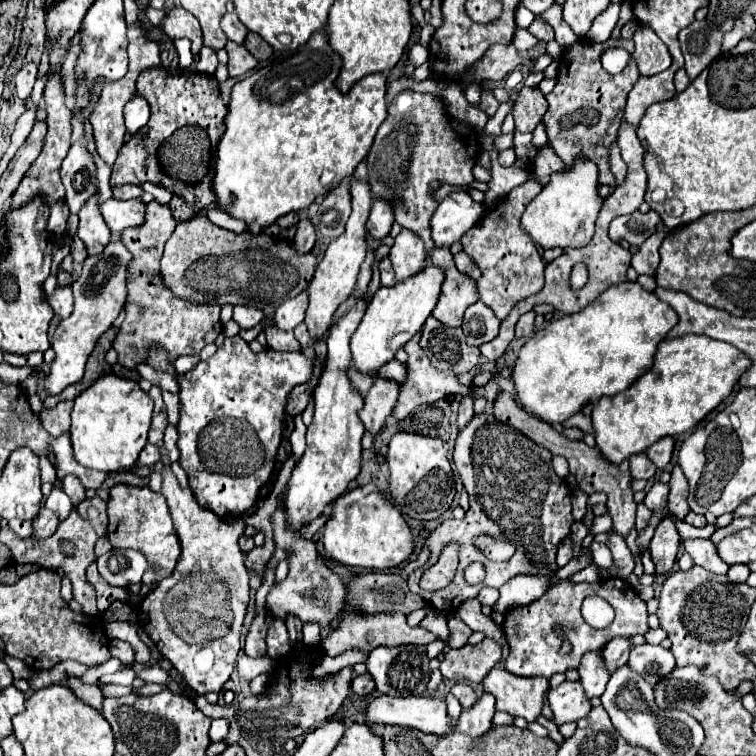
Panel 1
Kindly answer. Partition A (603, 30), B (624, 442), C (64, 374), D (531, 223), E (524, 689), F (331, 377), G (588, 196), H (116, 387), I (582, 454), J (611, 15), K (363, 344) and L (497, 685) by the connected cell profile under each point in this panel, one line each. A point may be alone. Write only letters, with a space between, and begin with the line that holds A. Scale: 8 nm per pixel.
A J
B
C
D G
E L
F
H
I
K

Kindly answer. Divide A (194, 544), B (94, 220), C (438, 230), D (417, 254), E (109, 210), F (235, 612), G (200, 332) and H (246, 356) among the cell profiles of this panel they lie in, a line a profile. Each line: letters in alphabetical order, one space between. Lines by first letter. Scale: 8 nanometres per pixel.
A F
B
C
D
E
G
H

